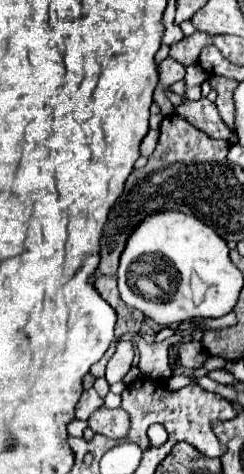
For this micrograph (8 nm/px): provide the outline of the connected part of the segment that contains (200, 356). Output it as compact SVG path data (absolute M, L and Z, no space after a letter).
M192 340L192 342L180 344L178 358L180 358L180 364L182 364L184 368L196 370L196 368L202 368L202 366L204 366L204 362L206 362L206 358L208 358L208 352L206 352L206 348L202 348L200 342L194 342L194 340Z

